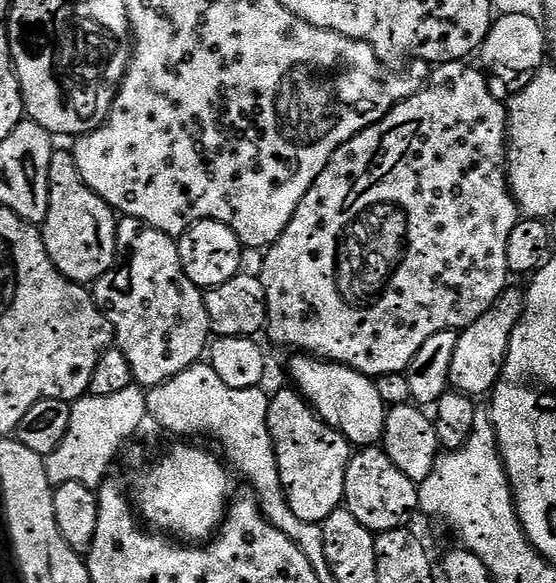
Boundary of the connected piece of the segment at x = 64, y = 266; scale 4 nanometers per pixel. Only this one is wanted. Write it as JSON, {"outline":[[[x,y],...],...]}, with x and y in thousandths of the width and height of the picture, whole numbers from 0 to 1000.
{"outline":[[[101,254],[88,280],[88,362],[74,383],[88,444],[128,482],[169,485],[207,451],[210,365],[146,307],[133,261]]]}

